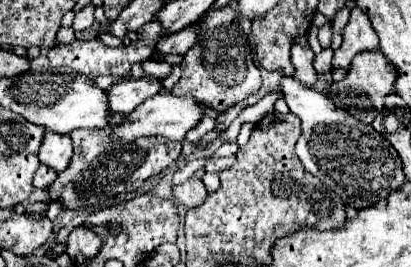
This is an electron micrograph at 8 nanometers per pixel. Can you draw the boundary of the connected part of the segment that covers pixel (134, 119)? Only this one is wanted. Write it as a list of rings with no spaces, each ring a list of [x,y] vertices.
[[[161,93],[161,95],[155,95],[149,101],[141,103],[137,109],[133,109],[133,113],[125,115],[123,123],[113,127],[111,139],[127,143],[127,145],[131,145],[139,137],[147,137],[147,135],[163,135],[171,141],[181,141],[185,137],[185,133],[201,121],[203,115],[209,115],[213,119],[217,117],[217,113],[213,109],[205,109],[205,107],[197,105],[193,99],[179,99],[179,97],[173,97],[171,93]]]

